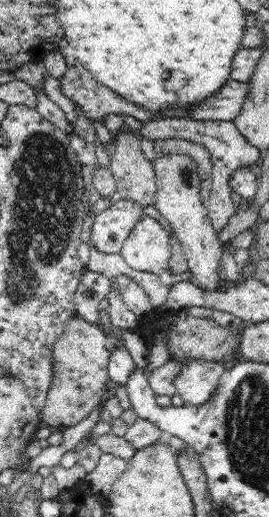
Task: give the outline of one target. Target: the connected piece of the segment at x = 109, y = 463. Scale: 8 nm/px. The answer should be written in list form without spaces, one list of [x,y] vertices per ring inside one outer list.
[[[103,453],[95,470],[85,476],[92,491],[106,497],[116,483],[117,478],[125,471],[126,460],[112,453]]]

